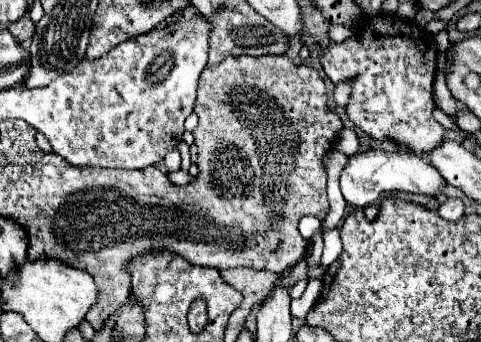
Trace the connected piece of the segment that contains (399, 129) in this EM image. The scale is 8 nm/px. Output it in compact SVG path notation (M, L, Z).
M396 16L364 20L358 38L332 44L320 58L326 76L338 84L352 78L354 90L346 106L348 118L374 138L390 138L414 152L428 152L444 138L444 128L432 118L432 82L436 72L436 46L414 22Z

